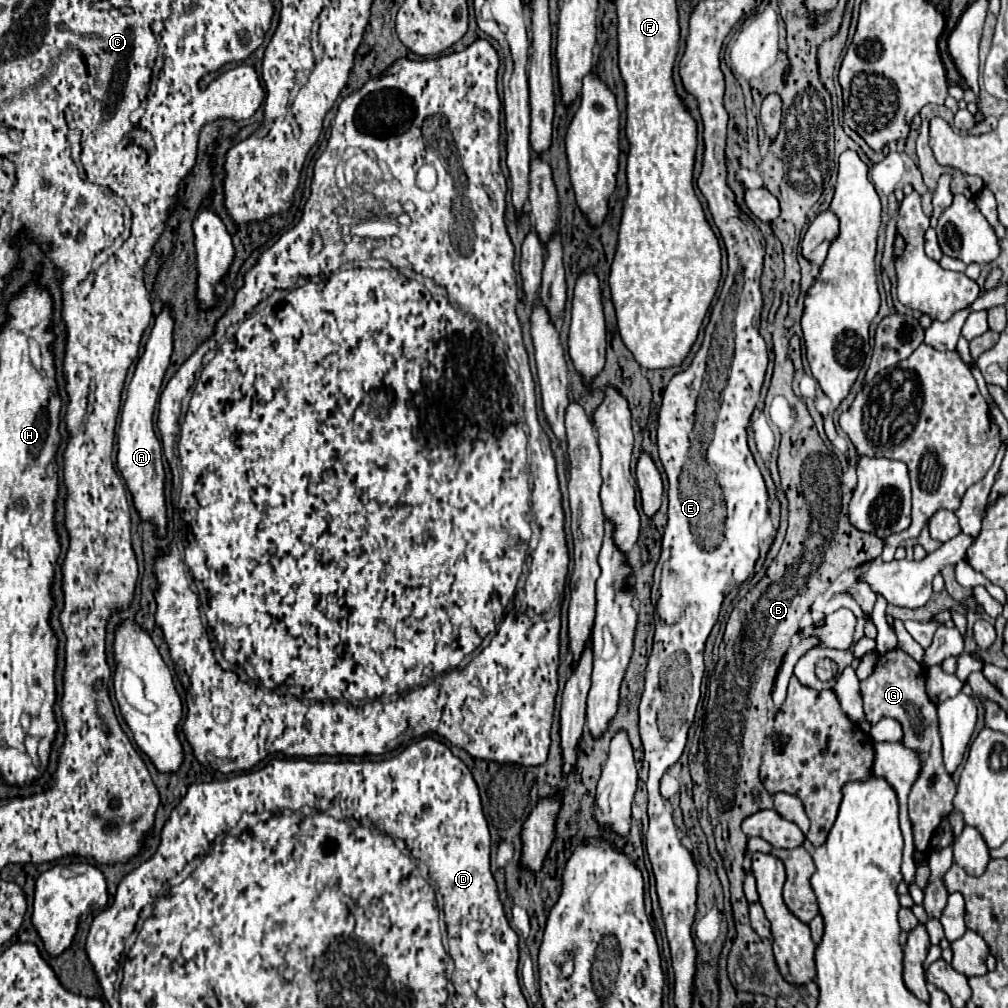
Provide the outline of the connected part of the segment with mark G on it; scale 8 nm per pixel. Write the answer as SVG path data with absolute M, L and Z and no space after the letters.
M890 650L878 658L874 672L866 680L860 682L860 690L862 690L866 720L870 724L876 724L884 716L898 720L904 728L902 744L906 744L908 748L916 748L918 754L922 756L922 772L918 780L914 782L914 788L910 790L908 812L910 812L910 822L912 822L912 832L914 832L914 844L916 848L922 848L924 852L928 852L930 838L934 830L938 828L940 818L952 810L956 784L942 764L936 706L928 700L924 682L926 682L926 672L912 656L908 656L902 650Z

